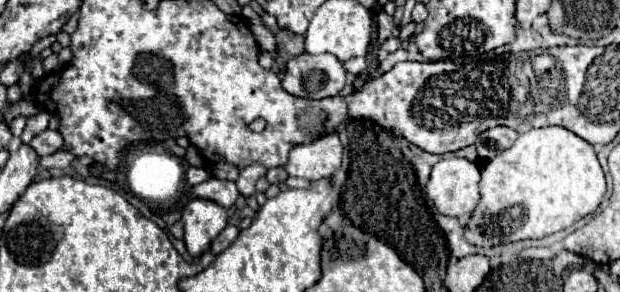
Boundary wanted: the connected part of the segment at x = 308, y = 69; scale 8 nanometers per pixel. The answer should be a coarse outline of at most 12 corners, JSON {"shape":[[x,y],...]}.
{"shape":[[333,54],[287,62],[283,90],[299,98],[337,96],[345,68]]}

